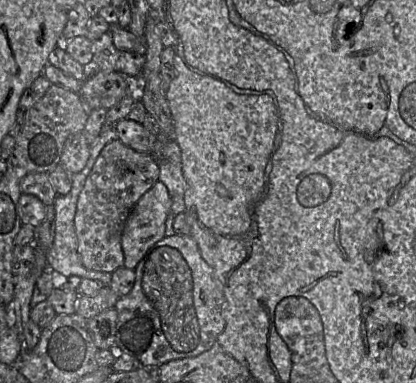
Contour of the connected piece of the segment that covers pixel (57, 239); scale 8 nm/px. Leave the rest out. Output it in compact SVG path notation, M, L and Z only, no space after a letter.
M115 127L104 128L96 142L91 145L90 156L85 167L79 173L73 175L72 188L70 192L64 196L57 195L56 199L54 200L53 206L55 209L55 232L53 243L47 251L47 264L52 273L56 275L56 281L58 281L58 278L78 276L82 279L95 280L101 283L103 286L110 286L112 273L92 271L83 266L81 257L78 253L78 238L76 235L74 218L77 209L78 197L84 187L88 175L90 174L103 148L106 146L106 144L114 139L118 139L116 136Z

